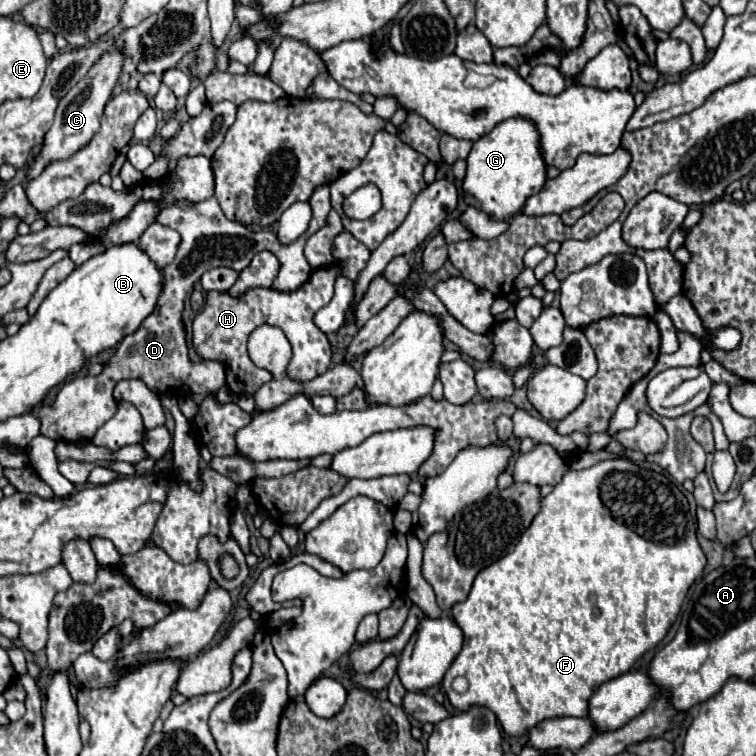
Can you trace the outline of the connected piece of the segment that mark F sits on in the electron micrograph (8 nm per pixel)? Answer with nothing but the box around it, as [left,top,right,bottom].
[442,459,706,737]

